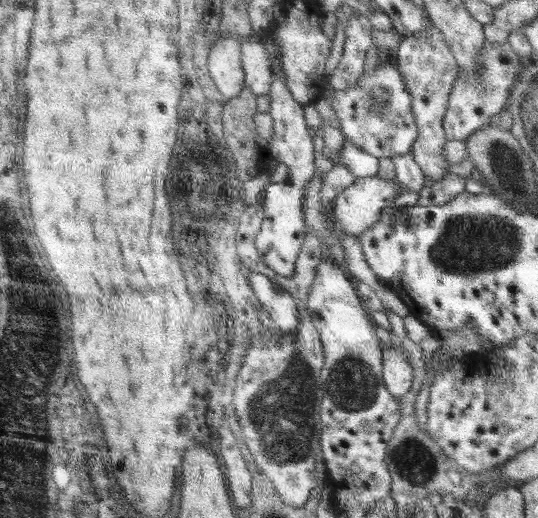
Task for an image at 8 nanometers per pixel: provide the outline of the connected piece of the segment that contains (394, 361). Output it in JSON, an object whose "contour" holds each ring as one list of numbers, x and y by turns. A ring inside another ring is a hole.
{"contour":[[391,345,383,348,382,374,386,388,394,398,404,396,415,384,409,358,402,346]]}

